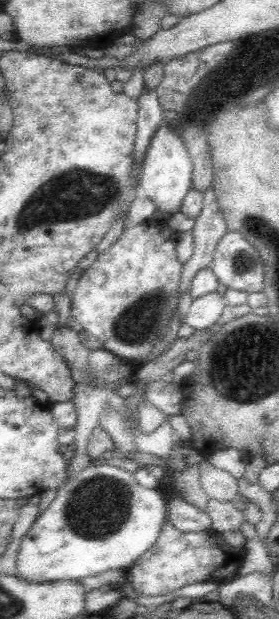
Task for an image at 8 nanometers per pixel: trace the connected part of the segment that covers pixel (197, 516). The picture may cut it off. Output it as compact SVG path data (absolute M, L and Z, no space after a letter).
M171 498L167 504L167 521L175 529L187 532L207 531L211 527L209 514L200 512L196 507L189 504L185 499Z

